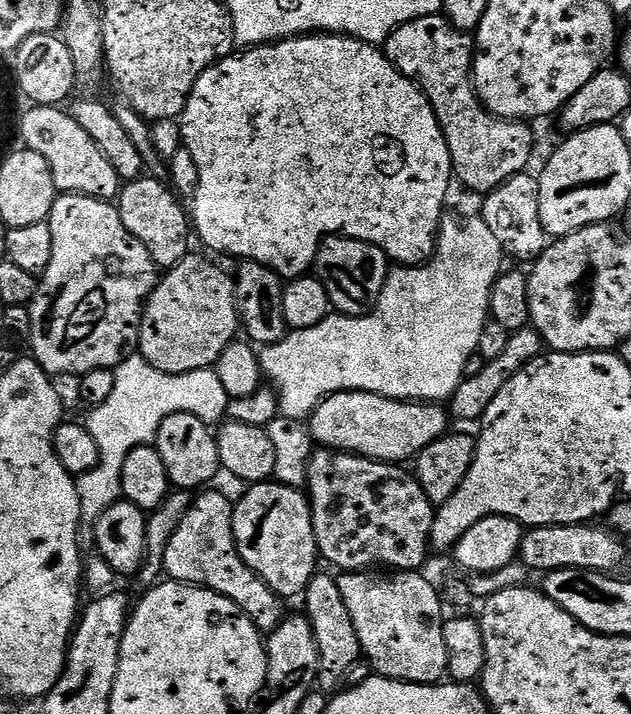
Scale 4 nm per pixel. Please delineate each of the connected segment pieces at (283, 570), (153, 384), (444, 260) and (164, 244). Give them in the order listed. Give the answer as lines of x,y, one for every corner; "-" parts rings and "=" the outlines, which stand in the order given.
279,482
253,483
247,490
249,492
240,501
235,501
232,510
236,552
276,596
303,597
318,572
312,506
307,495
301,489
=
130,354
114,369
114,390
110,398
87,413
86,426
90,434
94,434
94,442
98,442
100,461
94,470
76,480
80,519
85,525
96,525
100,515
121,499
118,485
126,454
140,444
152,444
158,434
158,426
162,426
170,414
185,412
202,418
202,422
209,425
213,423
212,388
214,392
214,376
207,368
168,376
162,370
150,367
146,358
139,354
=
445,215
440,221
440,230
436,238
436,250
432,254
432,259
426,264
419,266
396,266
389,271
386,278
386,286
376,303
376,309
369,312
367,316
342,316
339,314
329,314
318,326
313,328
297,328
289,331
279,344
266,344
259,349
260,371
266,377
267,383
271,385
276,394
279,415
295,420
307,421
312,415
312,411
320,405
320,401
325,396
333,396
336,392
369,392
385,396
391,400
414,400
417,402
448,402
452,395
458,390
458,386
464,381
464,367
470,356
478,352
480,339
484,336
484,323
489,323
490,313
488,303
492,287
502,269
505,267
506,253
504,247
487,230
476,232
476,224
472,220
467,220
464,216
=
151,174
139,176
136,180
127,181
121,187
118,197
118,207
122,226
150,254
150,258
156,264
157,269
167,270
182,262
189,255
188,232
190,236
190,212
182,205
181,197
163,179

